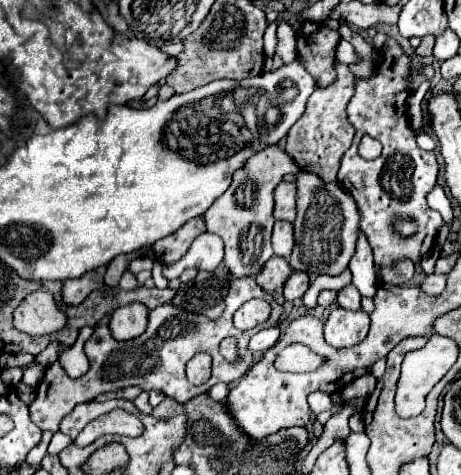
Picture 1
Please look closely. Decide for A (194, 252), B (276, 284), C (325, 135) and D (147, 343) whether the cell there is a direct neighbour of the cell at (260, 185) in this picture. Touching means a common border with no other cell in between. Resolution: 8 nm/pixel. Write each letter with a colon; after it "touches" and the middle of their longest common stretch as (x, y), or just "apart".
A: touches (221, 240)
B: touches (263, 266)
C: touches (292, 158)
D: touches (244, 276)

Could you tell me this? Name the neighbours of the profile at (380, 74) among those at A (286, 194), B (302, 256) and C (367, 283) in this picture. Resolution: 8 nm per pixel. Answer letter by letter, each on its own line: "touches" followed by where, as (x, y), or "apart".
A: apart
B: touches (355, 202)
C: touches (370, 247)

